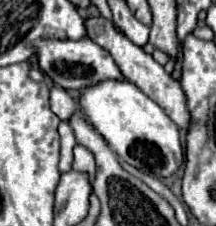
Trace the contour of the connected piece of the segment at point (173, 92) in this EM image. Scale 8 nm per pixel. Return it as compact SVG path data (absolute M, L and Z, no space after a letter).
M90 18L86 20L86 28L88 28L88 38L94 40L98 46L102 46L104 50L110 52L110 56L116 60L116 64L120 66L120 72L124 74L124 78L128 82L134 82L146 96L150 96L154 102L158 102L158 106L162 106L166 110L166 114L178 124L178 128L188 130L192 124L192 116L190 110L186 106L186 94L180 86L180 82L176 78L172 78L150 54L146 54L140 46L136 46L134 42L130 42L126 36L118 34L114 24L106 18Z

